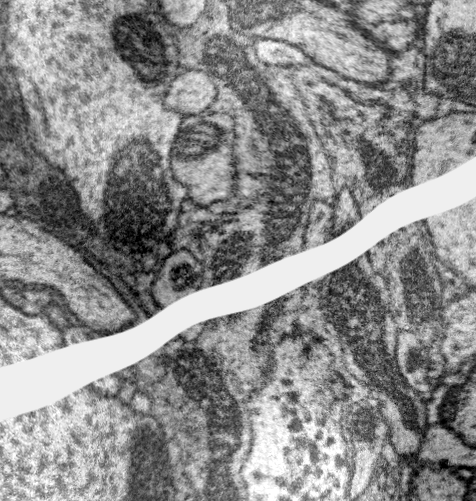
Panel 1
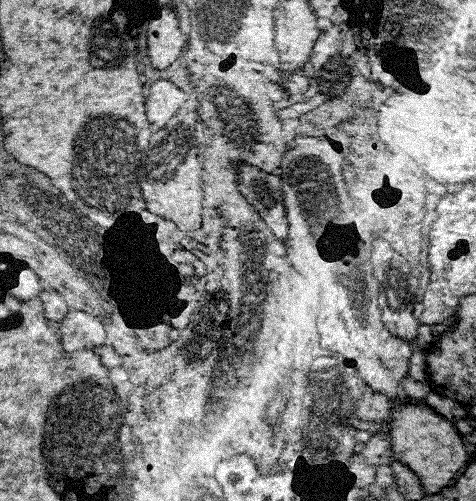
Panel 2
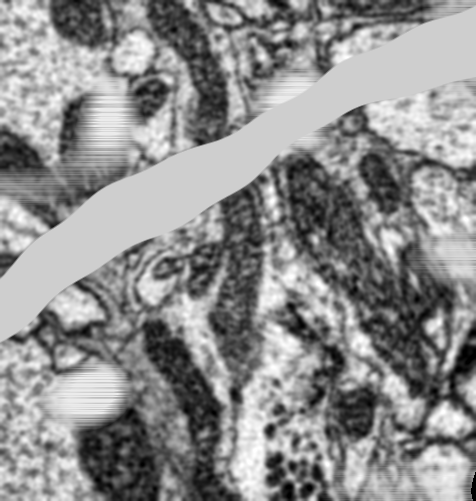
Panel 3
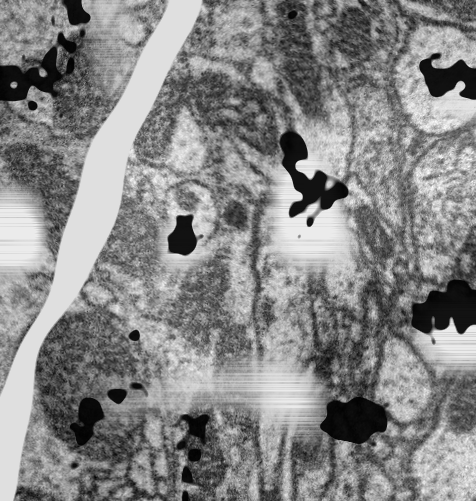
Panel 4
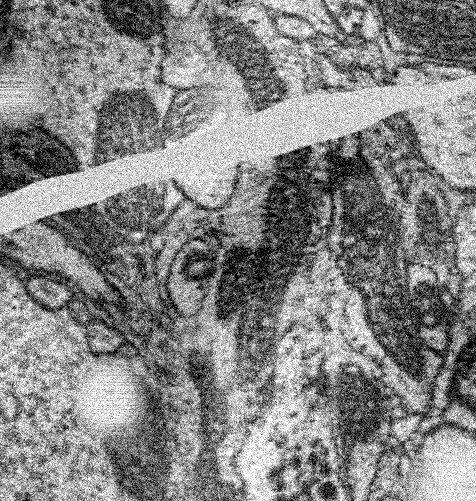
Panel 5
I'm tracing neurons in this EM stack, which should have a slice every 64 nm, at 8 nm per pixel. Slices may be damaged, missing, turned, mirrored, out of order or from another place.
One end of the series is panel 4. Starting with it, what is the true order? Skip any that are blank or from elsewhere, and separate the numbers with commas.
4, 2, 5, 3, 1

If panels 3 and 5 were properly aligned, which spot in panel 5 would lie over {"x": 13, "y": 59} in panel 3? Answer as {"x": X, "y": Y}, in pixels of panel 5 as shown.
{"x": 62, "y": 43}

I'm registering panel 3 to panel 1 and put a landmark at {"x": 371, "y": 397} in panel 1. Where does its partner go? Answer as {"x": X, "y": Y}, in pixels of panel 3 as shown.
{"x": 376, "y": 373}

